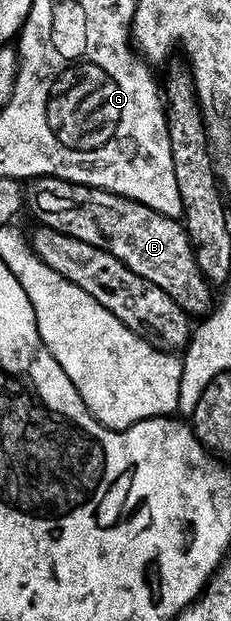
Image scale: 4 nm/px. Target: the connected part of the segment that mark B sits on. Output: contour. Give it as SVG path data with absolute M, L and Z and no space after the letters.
M43 175L34 179L27 187L27 207L33 210L36 222L43 227L50 227L67 237L79 237L79 241L87 241L123 261L127 269L139 273L147 281L159 285L174 301L182 307L190 317L205 317L214 306L214 288L205 280L199 265L195 261L193 246L184 226L176 219L168 219L163 213L151 209L134 199L104 191L98 187L88 187L85 183L72 183L66 179L54 179L51 175Z

